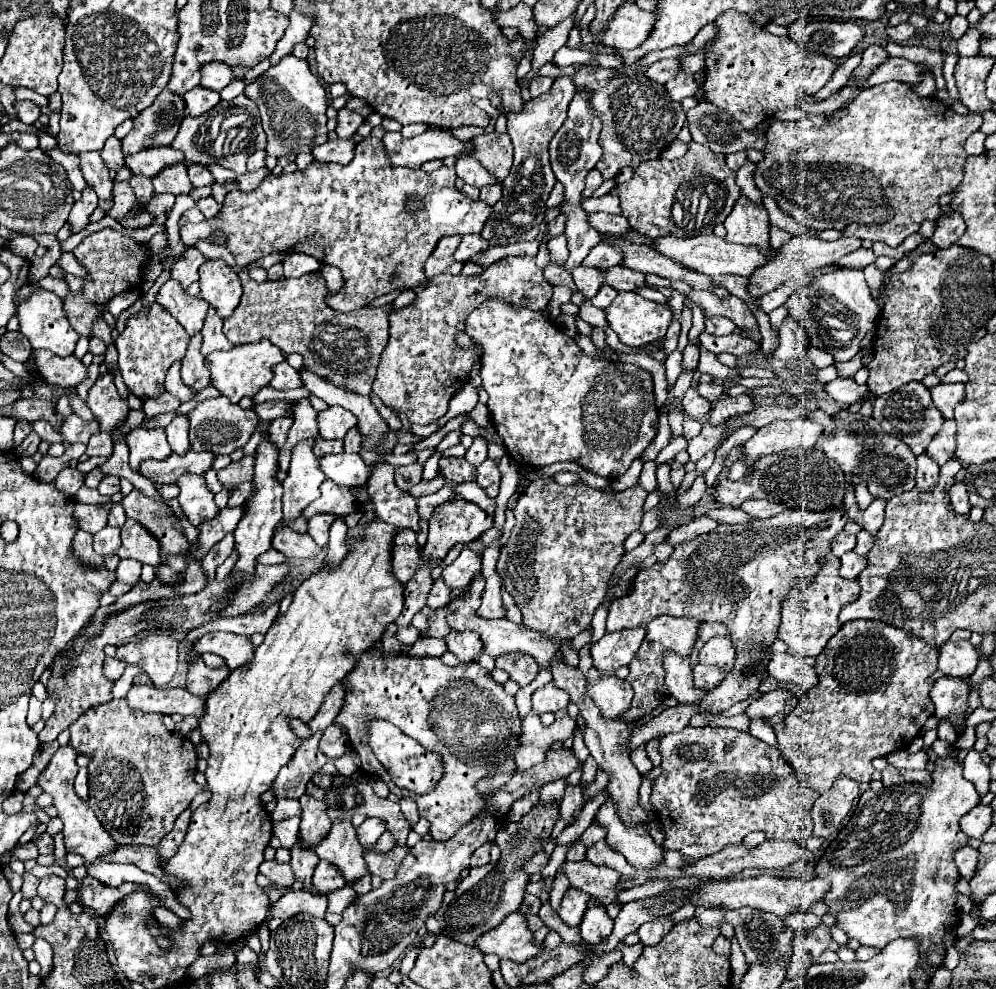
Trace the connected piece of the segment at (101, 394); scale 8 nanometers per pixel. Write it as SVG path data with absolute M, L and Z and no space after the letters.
M110 375L98 377L98 381L92 385L88 393L86 405L98 421L100 431L106 433L112 433L128 415L128 403L120 399Z

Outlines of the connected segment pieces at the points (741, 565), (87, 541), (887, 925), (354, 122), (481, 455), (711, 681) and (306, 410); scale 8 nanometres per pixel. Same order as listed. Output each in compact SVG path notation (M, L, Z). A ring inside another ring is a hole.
M790 509L770 519L754 519L736 525L718 525L710 533L702 533L692 541L678 543L666 563L654 563L650 569L638 571L630 591L614 599L606 619L606 631L620 631L628 627L646 627L654 617L690 617L696 621L720 621L728 627L728 637L736 647L736 663L732 671L764 673L770 659L770 645L778 635L780 601L796 583L796 579L812 579L818 571L818 559L830 553L830 541L844 529L848 515L844 509L812 513L804 509Z
M78 531L74 535L74 539L72 539L72 553L78 559L78 563L86 565L86 567L102 567L102 563L104 563L104 559L94 553L94 549L92 549L92 535L86 533L86 531Z
M952 755L936 761L932 779L932 787L894 785L882 787L880 791L864 791L856 803L856 813L814 865L814 875L832 881L822 903L828 905L830 915L836 917L836 927L840 927L848 937L858 939L860 945L876 949L884 949L898 937L916 939L920 949L918 969L924 969L926 973L932 971L932 967L926 965L928 949L942 947L946 935L960 923L960 909L956 905L956 897L960 895L956 889L960 873L956 871L952 855L968 843L968 837L960 829L960 819L980 803L974 783L962 777L962 765L958 765Z
M340 109L338 111L338 125L336 125L336 135L340 139L350 139L350 135L358 129L358 125L362 125L362 115L356 113L356 111L350 111L350 109Z
M478 435L478 437L474 437L474 443L472 443L472 447L466 451L464 459L466 459L468 463L472 463L472 465L480 465L480 463L486 461L486 451L488 451L488 441Z
M694 665L692 673L694 673L694 685L704 689L718 687L720 681L726 677L726 673L720 667L712 667L712 665Z
M300 399L300 403L296 403L296 413L294 413L294 425L288 433L288 441L284 443L284 447L280 449L280 471L286 471L292 459L292 447L296 443L300 443L300 439L308 439L312 435L318 435L318 425L316 425L316 411L314 407L308 403L308 399Z

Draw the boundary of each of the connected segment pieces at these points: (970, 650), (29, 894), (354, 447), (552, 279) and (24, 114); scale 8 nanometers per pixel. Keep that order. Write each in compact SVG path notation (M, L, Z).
M946 641L938 647L938 671L952 677L968 677L978 665L978 653L970 641Z
M24 873L24 875L22 875L22 879L24 879L24 885L22 885L22 895L24 895L26 899L32 899L32 897L36 897L38 879L36 879L32 873Z
M352 427L352 431L344 437L344 451L346 453L360 453L364 447L364 435L358 431L358 427Z
M550 261L550 263L542 269L542 273L544 273L544 279L546 279L548 283L552 283L552 285L566 286L570 287L572 291L578 291L574 281L572 281L572 275L570 275L568 271L564 271L562 265L556 265L554 261Z
M16 101L14 109L16 109L18 119L22 123L26 123L26 125L32 125L40 115L40 107L36 103L32 103L32 101Z

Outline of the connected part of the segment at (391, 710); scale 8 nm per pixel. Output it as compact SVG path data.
M380 643L370 647L356 659L356 667L346 675L344 685L344 703L340 713L336 715L336 725L344 727L352 749L358 753L362 761L362 771L380 777L388 789L400 797L410 797L410 791L404 791L392 783L384 767L378 763L374 753L368 749L366 735L362 723L368 717L380 717L400 727L406 735L414 737L428 751L436 751L444 759L444 777L428 795L414 795L414 803L418 805L420 817L430 821L428 835L434 841L450 839L462 825L466 825L478 811L490 809L498 821L504 821L510 805L530 793L532 789L556 781L560 777L568 777L578 761L572 751L548 751L546 759L536 767L514 773L512 781L496 791L494 799L486 803L478 791L474 789L476 781L484 775L496 771L512 771L512 755L520 735L520 719L514 705L514 697L502 691L502 685L494 683L488 677L488 671L478 663L462 663L456 667L448 667L440 657L410 657L404 651L384 653Z

